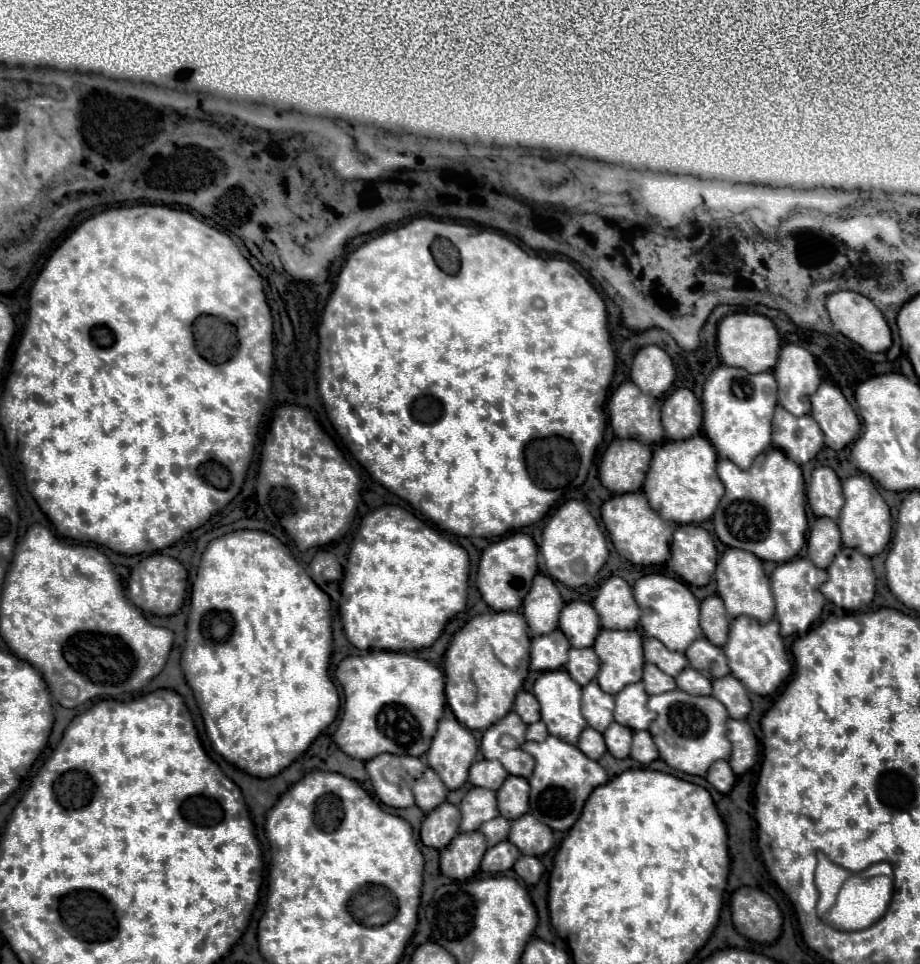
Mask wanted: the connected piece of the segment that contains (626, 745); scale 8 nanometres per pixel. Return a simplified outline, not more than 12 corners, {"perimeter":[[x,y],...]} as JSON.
{"perimeter":[[612,723],[606,747],[616,759],[626,759],[632,745],[632,729]]}

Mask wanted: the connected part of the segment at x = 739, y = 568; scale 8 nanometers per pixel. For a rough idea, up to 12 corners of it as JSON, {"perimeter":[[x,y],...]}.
{"perimeter":[[728,549],[716,568],[730,619],[774,617],[762,561]]}

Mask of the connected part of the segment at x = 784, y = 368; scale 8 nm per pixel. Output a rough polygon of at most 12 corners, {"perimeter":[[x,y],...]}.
{"perimeter":[[784,345],[774,367],[778,403],[810,413],[820,385],[812,353]]}

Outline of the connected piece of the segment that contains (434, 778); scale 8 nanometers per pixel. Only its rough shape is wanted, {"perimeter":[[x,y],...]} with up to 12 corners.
{"perimeter":[[430,767],[412,781],[416,805],[430,813],[448,795]]}

